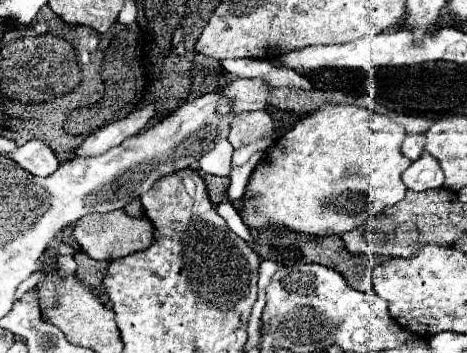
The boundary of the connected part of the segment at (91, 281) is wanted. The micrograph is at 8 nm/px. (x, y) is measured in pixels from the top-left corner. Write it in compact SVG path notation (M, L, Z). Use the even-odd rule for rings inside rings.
M77 251L75 253L75 263L77 263L77 277L89 285L101 299L107 297L105 295L105 289L103 289L103 275L109 267L109 263L103 263L103 261L95 261L91 259L89 255L85 255L83 251Z

